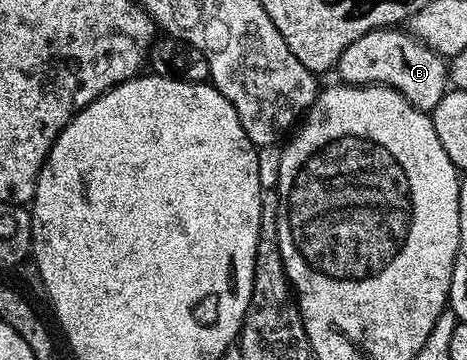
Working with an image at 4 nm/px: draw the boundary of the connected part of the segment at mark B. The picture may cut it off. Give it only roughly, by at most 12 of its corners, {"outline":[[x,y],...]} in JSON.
{"outline":[[398,26],[357,37],[337,72],[347,85],[399,91],[432,112],[449,63]]}

